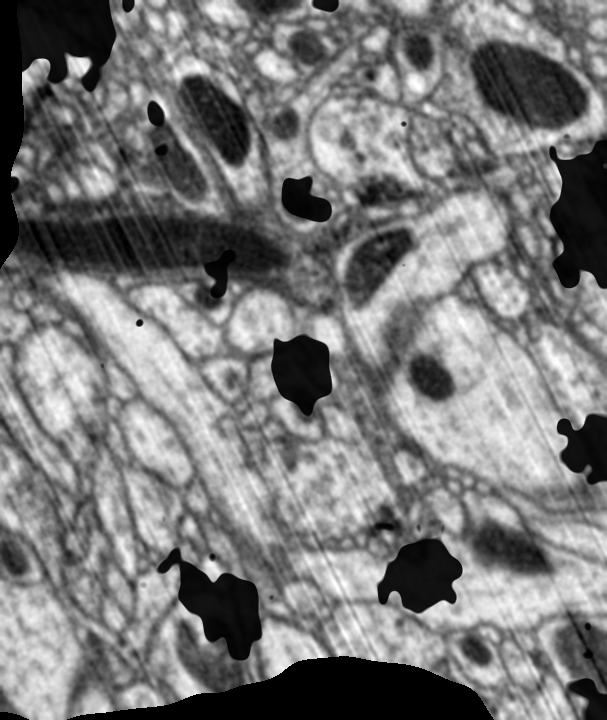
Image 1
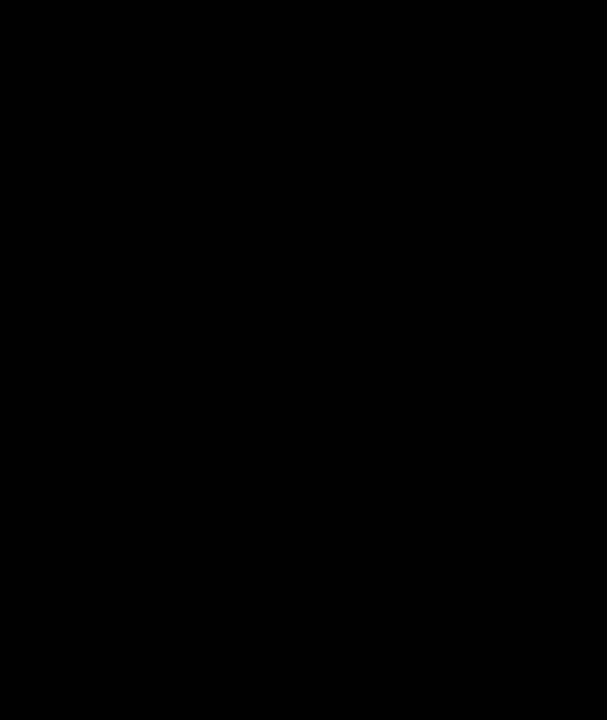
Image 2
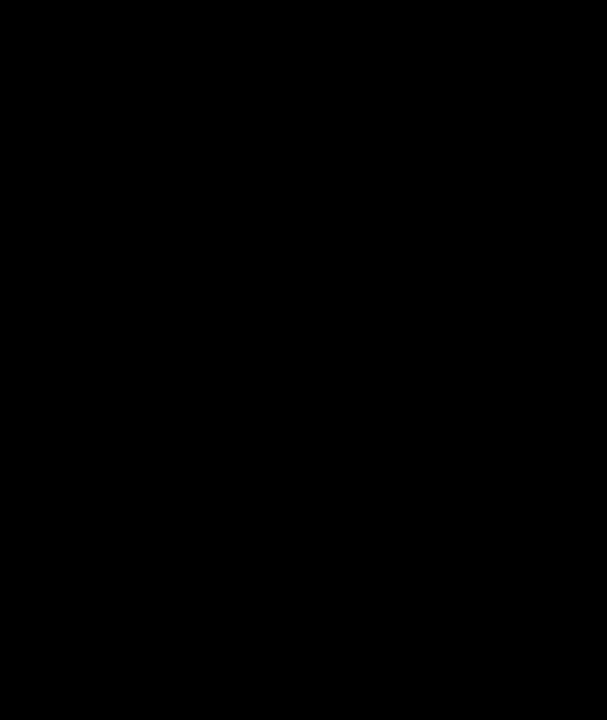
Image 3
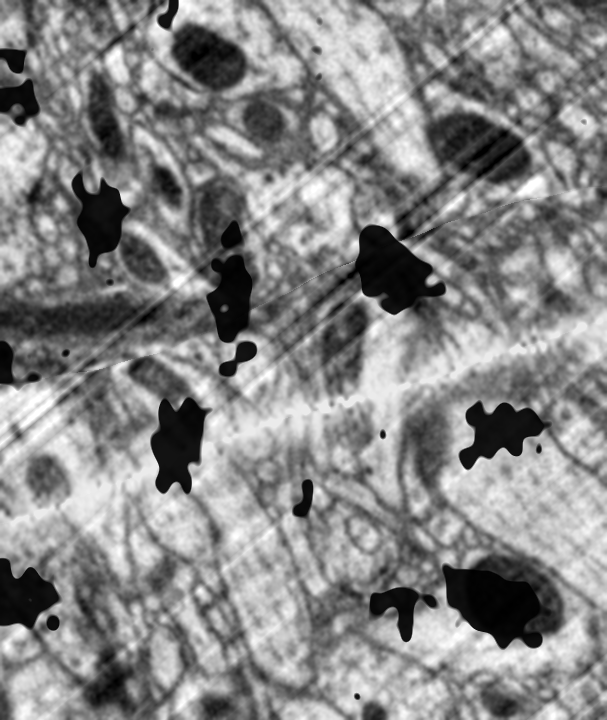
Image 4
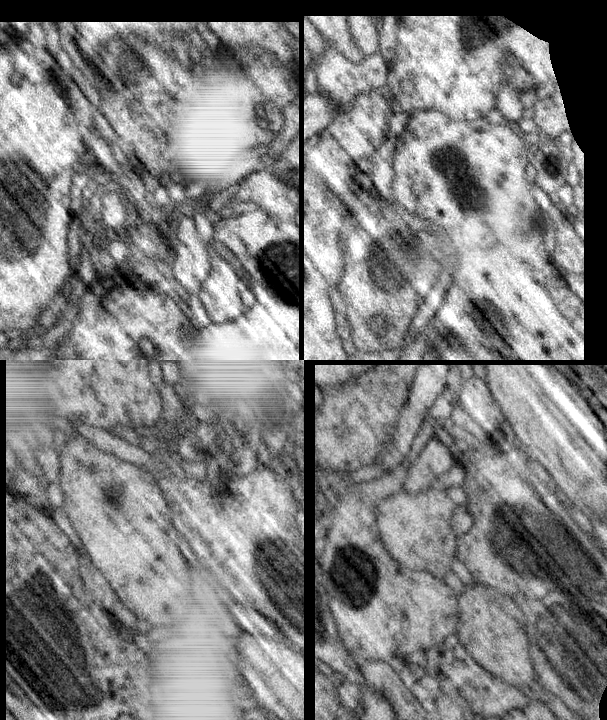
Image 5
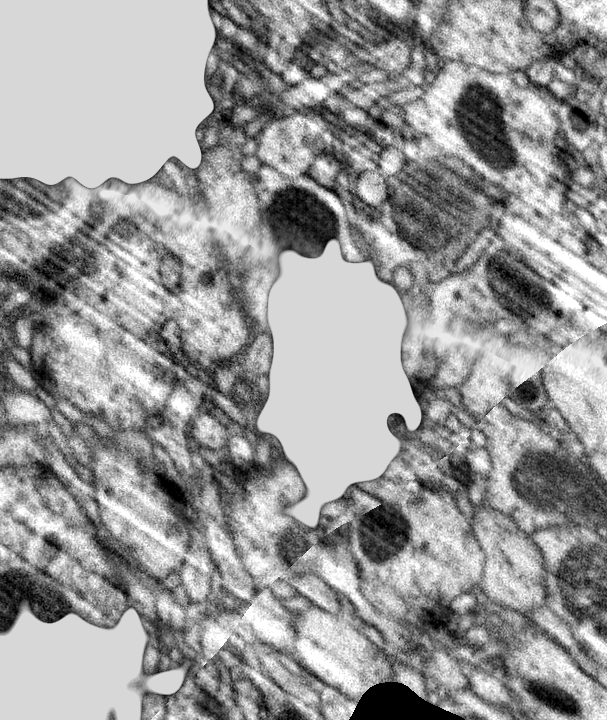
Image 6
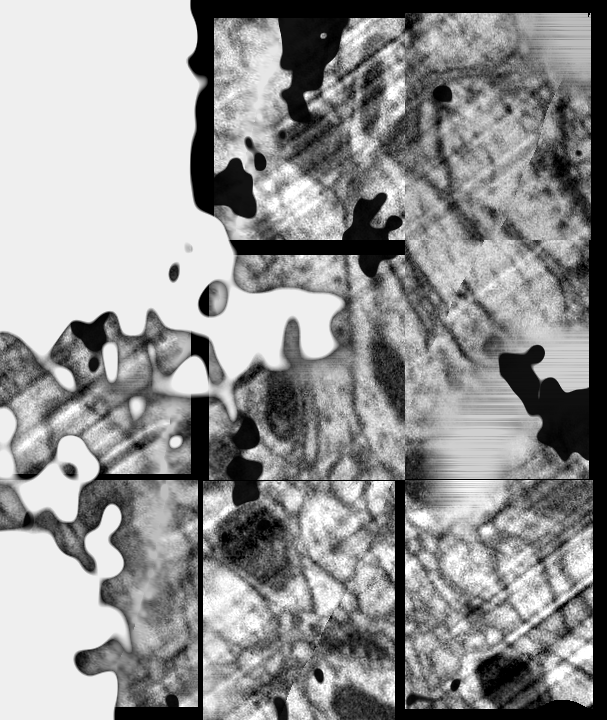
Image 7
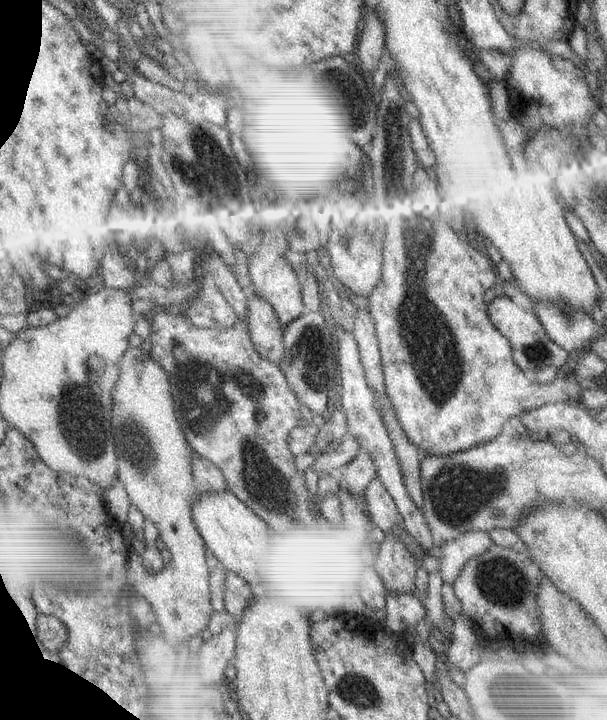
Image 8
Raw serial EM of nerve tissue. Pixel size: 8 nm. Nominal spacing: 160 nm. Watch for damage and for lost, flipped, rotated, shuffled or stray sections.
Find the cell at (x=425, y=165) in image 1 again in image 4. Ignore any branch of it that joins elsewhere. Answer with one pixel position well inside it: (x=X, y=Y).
(x=373, y=215)

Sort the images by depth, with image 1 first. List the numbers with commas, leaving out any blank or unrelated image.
1, 4, 8, 7, 5, 6

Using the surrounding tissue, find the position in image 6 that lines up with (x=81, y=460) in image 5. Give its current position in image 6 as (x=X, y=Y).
(x=88, y=431)

